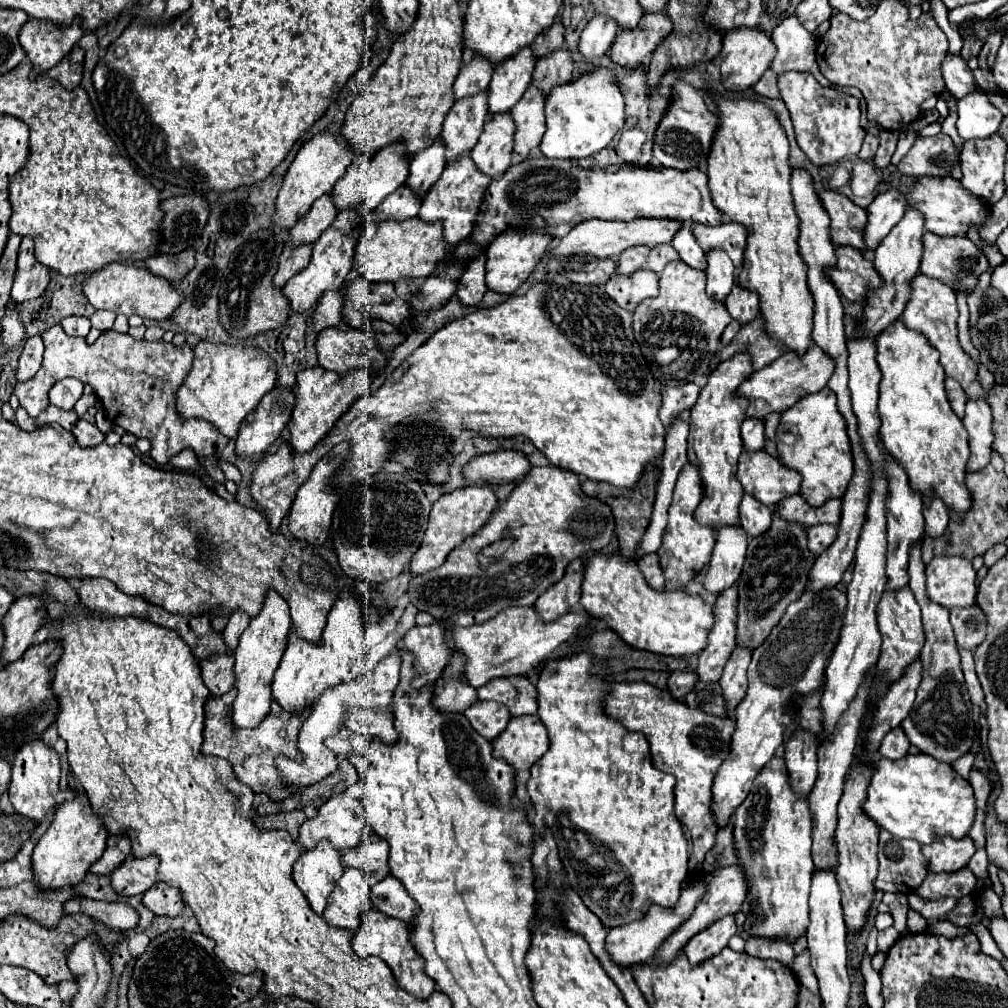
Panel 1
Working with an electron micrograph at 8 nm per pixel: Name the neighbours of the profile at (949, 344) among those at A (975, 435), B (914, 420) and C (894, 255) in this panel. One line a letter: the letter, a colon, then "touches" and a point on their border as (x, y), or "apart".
A: touches (976, 397)
B: touches (928, 344)
C: touches (909, 294)

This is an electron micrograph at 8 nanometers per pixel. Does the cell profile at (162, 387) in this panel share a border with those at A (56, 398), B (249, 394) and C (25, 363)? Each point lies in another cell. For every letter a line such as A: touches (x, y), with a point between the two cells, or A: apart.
A: touches (61, 380)
B: touches (195, 416)
C: touches (41, 362)

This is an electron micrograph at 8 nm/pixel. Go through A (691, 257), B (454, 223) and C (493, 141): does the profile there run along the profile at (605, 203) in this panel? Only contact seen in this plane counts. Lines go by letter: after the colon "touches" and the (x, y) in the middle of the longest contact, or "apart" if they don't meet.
A: touches (694, 235)
B: touches (469, 236)
C: touches (504, 172)

